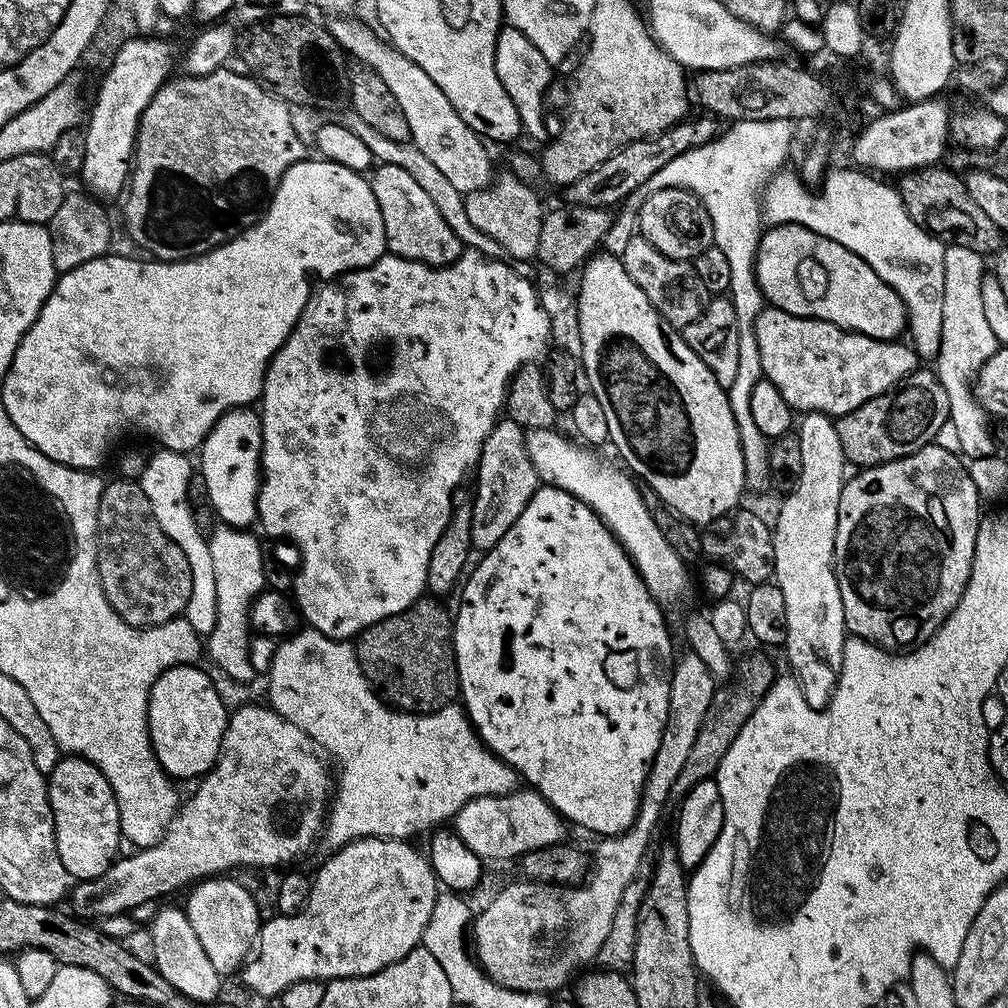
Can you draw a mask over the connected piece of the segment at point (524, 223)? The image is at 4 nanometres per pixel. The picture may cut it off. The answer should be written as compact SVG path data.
M504 170L500 176L497 175L488 187L481 192L470 192L464 197L466 214L470 217L470 222L482 234L494 238L498 246L509 257L512 255L513 261L532 260L538 250L538 234L540 233L540 221L544 218L545 205L540 205L540 200L536 197L536 188L520 180L513 172Z

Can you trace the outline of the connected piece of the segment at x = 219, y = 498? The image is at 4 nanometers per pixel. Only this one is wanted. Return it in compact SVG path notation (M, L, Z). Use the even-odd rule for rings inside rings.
M251 407L231 408L223 412L218 422L208 431L199 449L198 472L204 475L204 488L212 508L221 516L225 525L247 529L248 523L257 519L256 496L260 493L260 451L262 426L260 413Z

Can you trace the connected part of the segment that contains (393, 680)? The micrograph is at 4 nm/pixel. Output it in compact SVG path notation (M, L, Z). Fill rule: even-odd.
M421 598L398 615L370 626L354 640L356 657L368 683L389 705L396 701L396 696L400 696L400 704L408 704L408 712L411 712L413 708L432 708L436 712L436 704L441 704L444 708L460 695L460 679L452 641L454 616L451 611L447 612L436 601L439 599L428 599L432 600Z

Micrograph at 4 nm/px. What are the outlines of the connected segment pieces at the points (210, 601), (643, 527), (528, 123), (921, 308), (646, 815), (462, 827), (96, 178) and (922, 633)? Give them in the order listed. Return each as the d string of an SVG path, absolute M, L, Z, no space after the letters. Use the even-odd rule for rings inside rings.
M156 450L144 465L143 475L156 476L144 484L144 493L152 503L154 514L160 517L160 525L164 533L178 546L182 546L182 554L186 554L186 562L190 562L190 602L186 602L182 613L183 619L194 626L194 630L202 638L208 638L218 628L218 614L222 606L218 602L220 585L214 574L214 558L210 554L208 536L200 533L192 512L188 509L188 479L194 476L194 464L183 452Z
M555 427L530 428L525 431L524 449L538 478L547 487L566 490L593 508L604 525L615 534L616 541L624 547L633 566L640 572L644 585L658 603L661 606L678 603L688 592L689 569L658 530L652 512L643 502L637 481L623 467L620 469L607 464L602 457L595 456L595 451L571 444L556 431Z
M504 26L498 34L494 50L494 70L498 74L498 82L502 82L506 94L510 94L514 110L518 110L521 129L527 135L529 132L534 139L543 141L549 135L548 128L544 125L544 91L552 80L553 65L542 58L542 50L538 50L538 46L534 46L534 42L530 42L522 30Z
M833 167L824 177L818 191L815 192L800 179L795 171L781 170L773 176L762 197L762 216L769 225L797 224L806 226L806 230L814 230L814 234L822 234L858 254L902 298L908 311L907 331L912 331L911 347L915 348L917 357L921 361L935 361L940 343L942 342L942 294L944 293L944 249L943 240L927 232L906 210L899 191L888 184L883 184L883 179L869 174L855 167Z
M685 651L685 656L675 661L670 678L670 706L666 726L662 730L662 742L658 742L658 750L654 754L648 777L640 795L640 808L636 811L636 820L625 832L618 836L610 836L599 841L596 853L591 853L590 867L586 879L571 886L567 884L538 884L534 880L517 879L517 884L508 884L478 915L471 921L470 944L474 949L475 959L488 976L488 979L502 988L515 992L556 992L568 979L571 981L585 966L596 960L598 950L602 950L602 942L606 942L606 933L614 923L614 910L618 910L618 902L622 902L622 890L630 886L630 882L641 871L640 863L648 852L648 843L652 840L652 831L664 812L664 807L672 800L672 787L686 766L686 758L690 758L690 749L698 738L698 729L702 727L702 718L706 718L706 710L710 710L710 702L716 693L718 682L710 670L706 670L706 662L698 658L694 651Z
M518 788L506 795L471 797L453 817L455 833L483 861L514 860L530 850L548 848L563 841L566 827L563 817L536 789L525 789Z
M135 36L130 38L128 41L123 42L123 44L117 49L116 53L113 54L111 60L109 61L108 66L110 68L107 70L97 92L96 98L92 104L92 108L90 110L90 116L86 118L86 124L88 120L88 126L84 128L84 137L86 138L86 147L85 147L85 161L82 162L82 170L78 174L79 180L81 179L83 184L83 189L95 199L98 199L102 202L109 202L108 200L112 200L120 195L123 195L125 188L127 187L127 181L130 176L131 165L134 158L135 153L135 143L136 143L136 134L137 127L140 125L140 116L145 112L146 106L150 104L153 100L154 94L157 93L157 90L161 88L161 86L169 79L171 75L170 68L174 62L174 48L170 44L171 41L165 40L163 37L159 36Z
M933 442L928 447L918 450L912 456L903 456L885 464L873 464L865 467L856 477L849 479L844 485L838 502L838 530L834 538L834 554L838 590L842 594L842 610L844 611L845 629L853 636L860 636L871 644L889 650L908 650L919 646L935 634L944 619L956 609L956 603L966 590L966 582L970 578L970 570L974 562L976 535L980 529L982 497L972 481L972 473L966 467L965 461L955 451L939 448L939 443Z

